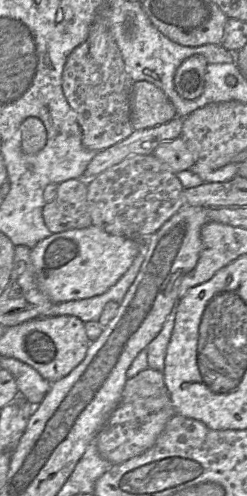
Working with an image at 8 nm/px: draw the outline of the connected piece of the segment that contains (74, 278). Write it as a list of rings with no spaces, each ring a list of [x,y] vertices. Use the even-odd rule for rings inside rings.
[[[94,225],[52,234],[31,249],[31,261],[35,269],[37,286],[54,304],[101,295],[125,274],[135,257],[143,250],[143,245],[133,239],[109,234]]]

